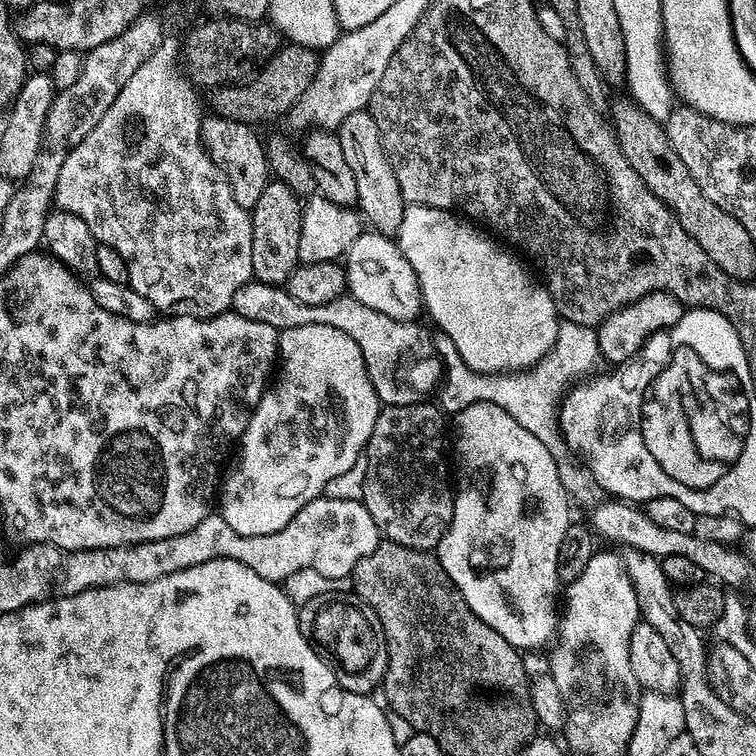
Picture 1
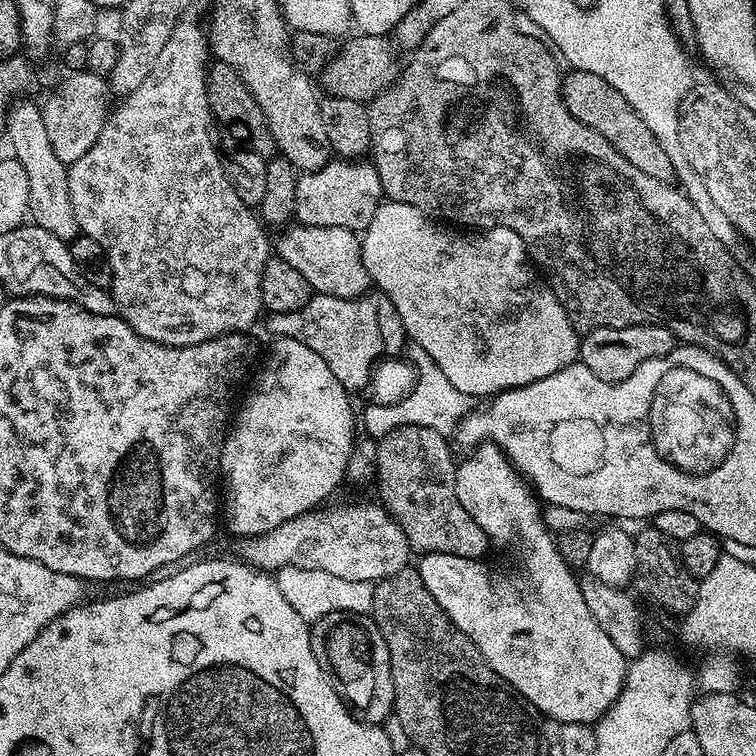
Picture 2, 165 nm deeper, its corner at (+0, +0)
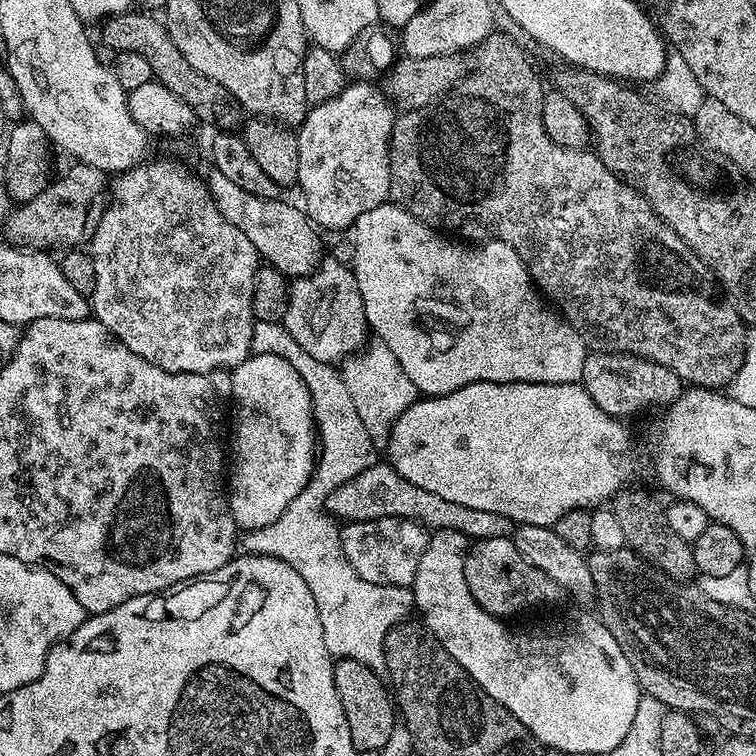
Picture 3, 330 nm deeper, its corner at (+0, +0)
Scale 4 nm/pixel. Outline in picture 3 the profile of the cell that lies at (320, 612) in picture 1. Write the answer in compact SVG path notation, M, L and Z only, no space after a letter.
M357 660L335 661L332 669L334 686L338 690L338 698L342 702L342 710L346 714L346 722L350 726L350 738L354 746L362 754L378 754L386 746L390 734L398 723L397 713L394 711L394 702L387 687L380 685L380 680L373 669L367 668Z

